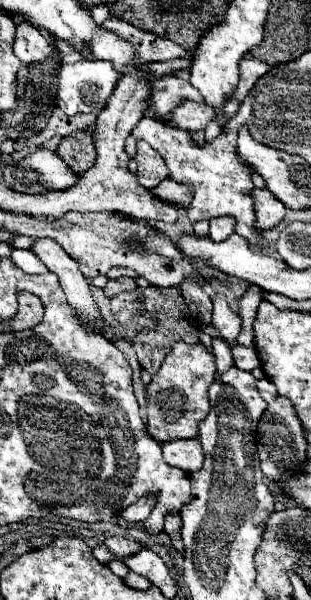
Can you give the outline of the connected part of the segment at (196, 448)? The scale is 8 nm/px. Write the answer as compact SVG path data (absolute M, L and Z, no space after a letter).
M198 438L166 442L166 444L162 444L162 454L170 466L182 468L186 474L200 470L202 462L204 462L204 452L202 452Z

